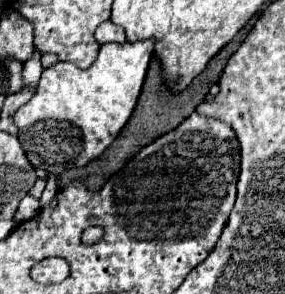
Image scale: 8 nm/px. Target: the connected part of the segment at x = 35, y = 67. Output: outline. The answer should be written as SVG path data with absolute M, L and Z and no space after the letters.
M35 51L35 55L23 65L23 89L33 89L37 83L39 83L39 77L41 77L41 53Z

